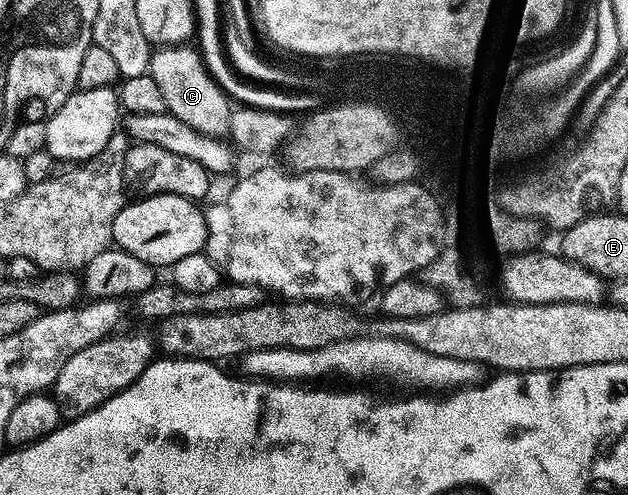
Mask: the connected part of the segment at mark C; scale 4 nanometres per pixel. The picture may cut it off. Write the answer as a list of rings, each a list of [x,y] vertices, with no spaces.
[[[189,45],[171,46],[171,81],[169,81],[169,97],[163,97],[165,110],[170,115],[179,117],[183,125],[191,125],[191,129],[199,129],[199,133],[225,137],[230,134],[230,123],[234,108],[225,90],[213,80],[213,74],[205,67],[200,50]]]

